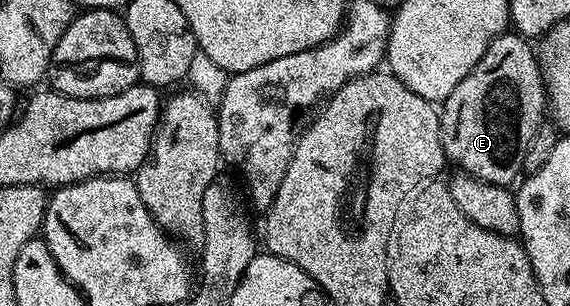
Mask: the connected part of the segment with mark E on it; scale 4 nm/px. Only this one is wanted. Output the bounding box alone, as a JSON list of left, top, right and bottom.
[441,30,548,186]

